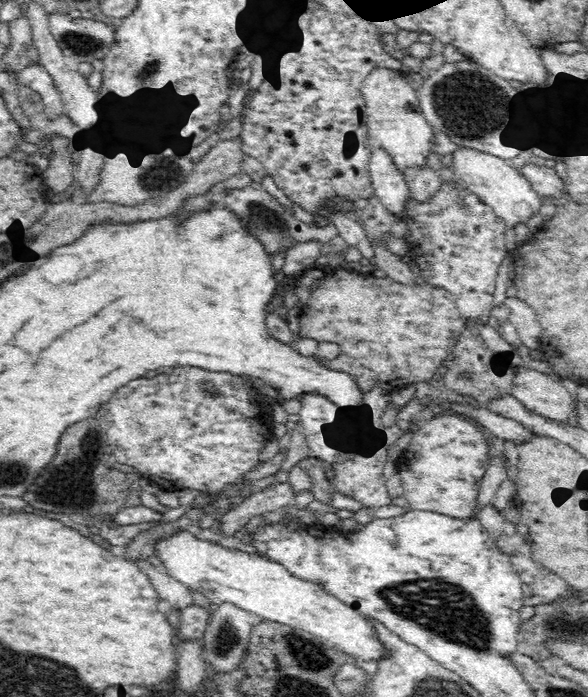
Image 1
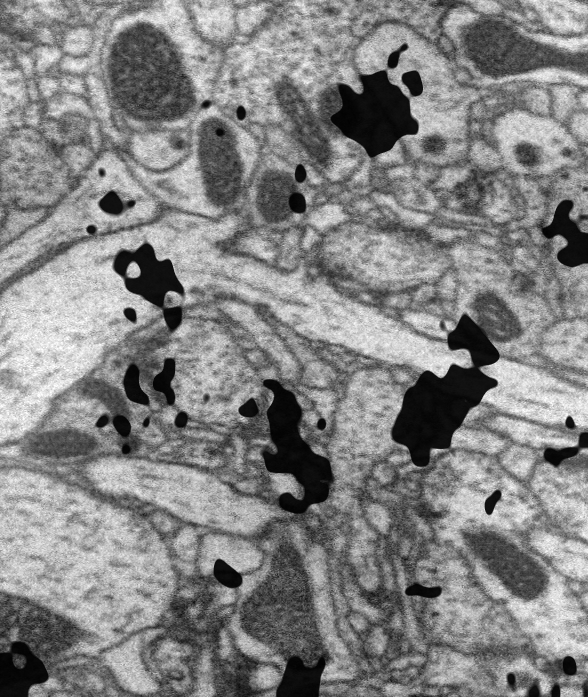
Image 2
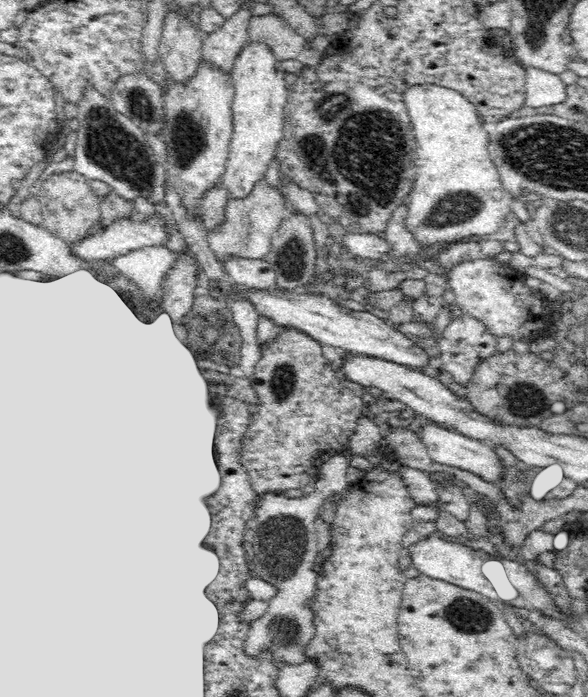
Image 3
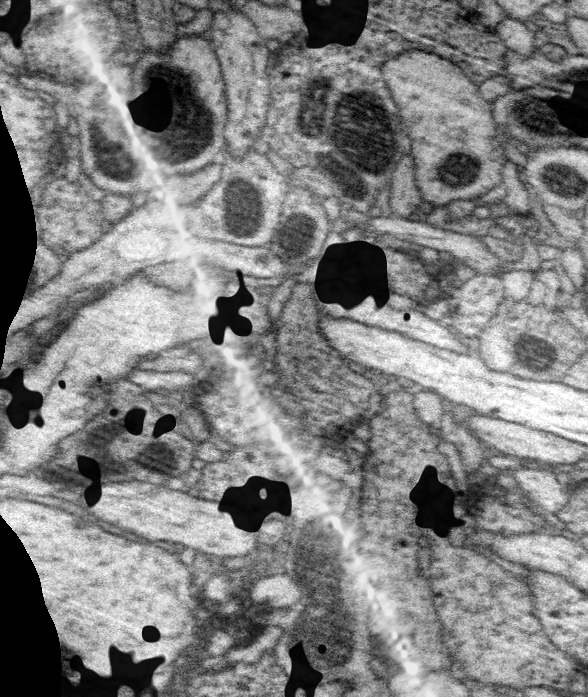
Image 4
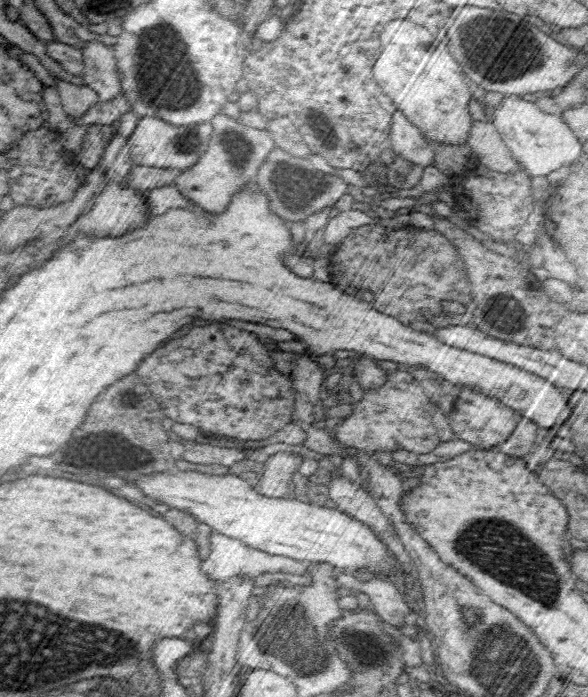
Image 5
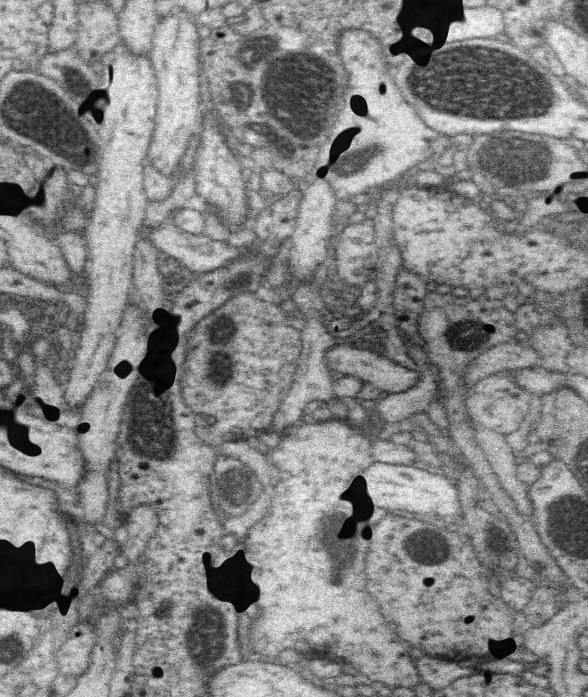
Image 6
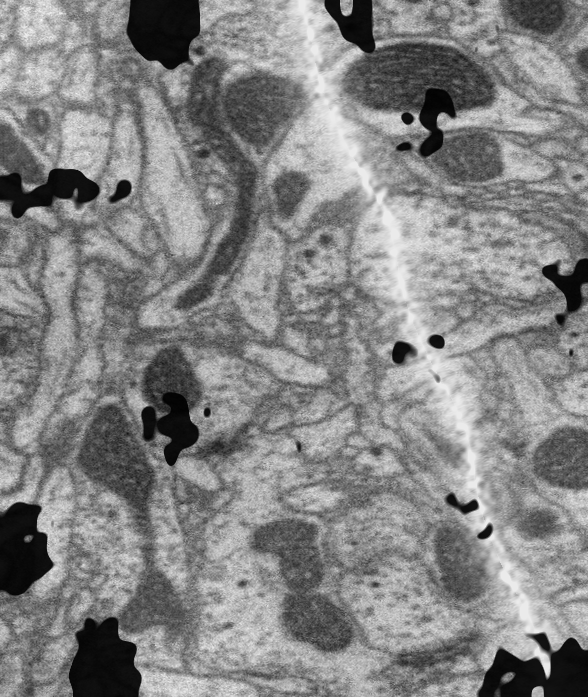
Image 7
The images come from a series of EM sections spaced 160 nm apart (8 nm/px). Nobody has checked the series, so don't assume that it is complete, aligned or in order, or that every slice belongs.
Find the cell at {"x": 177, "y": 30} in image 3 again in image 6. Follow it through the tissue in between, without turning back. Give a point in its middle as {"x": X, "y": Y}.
{"x": 97, "y": 34}

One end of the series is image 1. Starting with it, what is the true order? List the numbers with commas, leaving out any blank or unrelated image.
1, 5, 2, 4, 3, 6, 7

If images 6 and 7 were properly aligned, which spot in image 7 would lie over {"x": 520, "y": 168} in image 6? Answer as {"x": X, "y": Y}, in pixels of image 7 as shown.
{"x": 481, "y": 168}

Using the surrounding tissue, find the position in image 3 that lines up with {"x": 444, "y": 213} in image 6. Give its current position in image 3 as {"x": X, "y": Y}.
{"x": 497, "y": 277}

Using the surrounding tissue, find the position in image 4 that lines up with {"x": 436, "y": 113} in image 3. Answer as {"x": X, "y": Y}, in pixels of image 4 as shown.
{"x": 410, "y": 80}

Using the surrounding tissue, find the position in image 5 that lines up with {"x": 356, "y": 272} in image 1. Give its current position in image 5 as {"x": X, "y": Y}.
{"x": 402, "y": 223}

